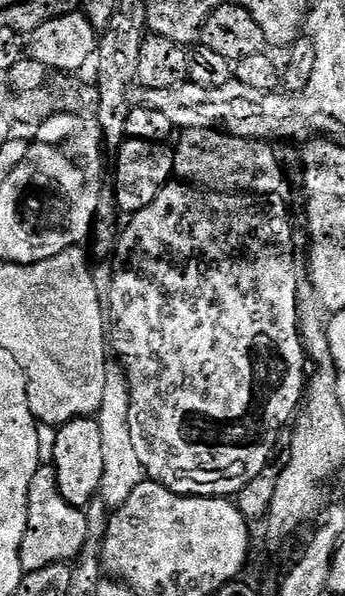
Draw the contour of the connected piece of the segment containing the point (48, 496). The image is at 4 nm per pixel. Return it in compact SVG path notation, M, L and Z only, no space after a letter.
M52 466L38 467L31 477L29 500L27 501L27 529L23 533L21 546L22 572L38 571L47 565L69 563L75 560L84 545L86 536L85 514L72 507L59 493Z

